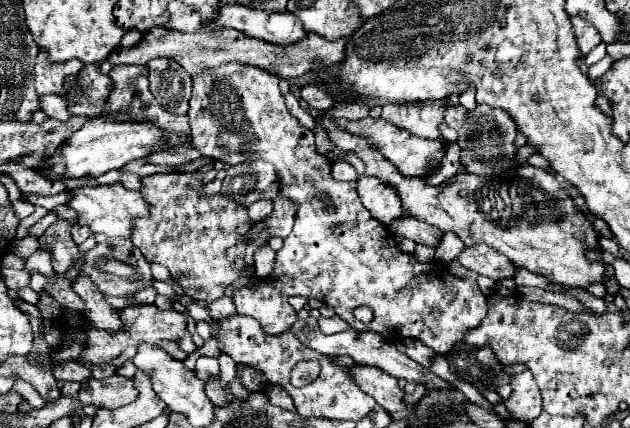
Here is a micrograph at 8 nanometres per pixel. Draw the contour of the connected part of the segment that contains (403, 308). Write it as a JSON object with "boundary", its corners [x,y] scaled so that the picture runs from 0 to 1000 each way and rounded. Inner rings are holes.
{"boundary":[[[359,147],[359,171],[317,171],[317,175],[308,175],[305,185],[308,185],[308,199],[311,199],[311,213],[305,213],[302,259],[298,259],[298,273],[302,273],[302,311],[305,311],[305,343],[314,348],[321,362],[327,362],[327,367],[333,367],[333,371],[343,371],[343,376],[352,376],[352,381],[359,381],[359,386],[371,386],[371,376],[400,376],[400,371],[419,371],[419,376],[435,381],[438,395],[441,395],[441,409],[448,414],[448,451],[444,451],[444,456],[448,456],[448,460],[460,460],[460,465],[473,470],[473,479],[476,479],[476,488],[473,488],[473,498],[470,498],[467,540],[451,558],[451,572],[448,572],[448,582],[441,586],[441,600],[438,600],[438,619],[435,619],[432,643],[429,643],[425,652],[419,652],[406,675],[378,675],[378,680],[371,680],[368,703],[371,703],[371,713],[375,713],[375,731],[403,741],[403,745],[419,764],[422,778],[441,783],[441,778],[448,778],[448,773],[457,773],[473,748],[471,731],[465,720],[460,720],[457,708],[460,689],[483,689],[483,694],[505,699],[505,703],[511,703],[511,708],[530,717],[533,736],[543,741],[543,745],[546,745],[556,764],[562,764],[562,769],[575,769],[575,773],[587,769],[587,773],[597,773],[600,783],[619,792],[622,801],[632,797],[632,787],[654,787],[654,792],[663,792],[663,797],[670,797],[673,806],[686,811],[686,815],[695,820],[698,829],[708,829],[708,825],[721,811],[721,801],[727,801],[730,787],[737,787],[737,778],[743,778],[749,764],[759,764],[759,755],[765,755],[765,745],[771,741],[771,727],[775,727],[775,703],[771,703],[771,694],[765,689],[765,680],[759,675],[756,657],[717,647],[717,643],[708,633],[705,619],[702,619],[702,633],[698,633],[698,629],[692,629],[689,614],[663,614],[663,610],[657,610],[657,596],[638,591],[638,586],[629,577],[625,549],[622,549],[616,535],[610,535],[606,526],[600,526],[600,516],[594,516],[594,512],[587,507],[587,498],[575,484],[575,470],[571,470],[571,460],[568,460],[568,451],[565,451],[565,437],[543,437],[543,423],[533,423],[533,418],[524,414],[524,381],[521,381],[508,357],[502,357],[498,311],[495,311],[492,301],[479,297],[479,292],[473,287],[473,278],[470,278],[467,269],[457,264],[457,255],[454,255],[454,245],[451,245],[451,227],[448,227],[448,217],[444,217],[444,180],[441,180],[441,175],[435,175],[435,171],[429,171],[429,166],[419,166],[419,161],[410,161],[410,157],[400,157],[400,152]],[[543,442],[556,446],[556,474],[562,470],[562,474],[565,474],[562,484],[546,484],[546,479],[543,479]],[[571,713],[581,713],[581,717],[590,722],[594,745],[590,745],[587,755],[571,755],[571,750],[565,750],[565,741],[562,741],[559,727],[562,727],[565,717],[571,717]]]}

